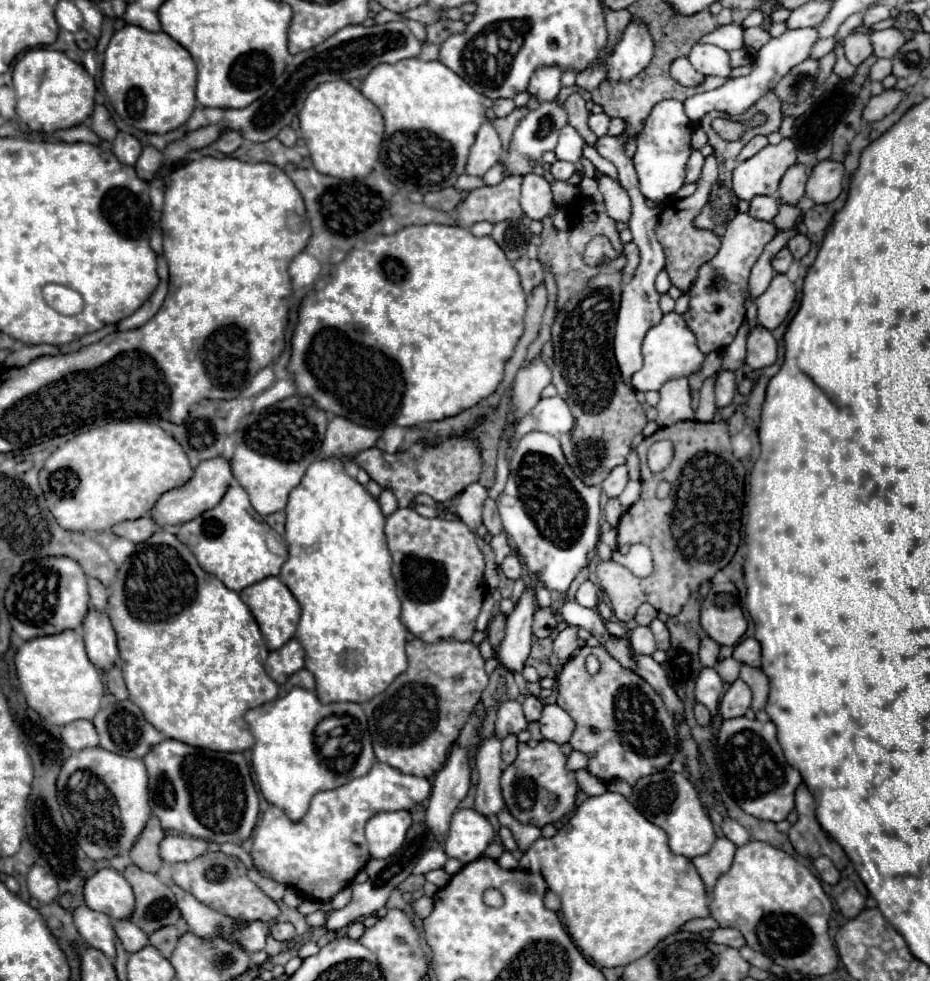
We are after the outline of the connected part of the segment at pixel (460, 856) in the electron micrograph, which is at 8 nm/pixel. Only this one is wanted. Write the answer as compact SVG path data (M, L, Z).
M458 810L452 816L444 852L462 864L468 864L480 858L492 840L494 828L486 816L476 810Z

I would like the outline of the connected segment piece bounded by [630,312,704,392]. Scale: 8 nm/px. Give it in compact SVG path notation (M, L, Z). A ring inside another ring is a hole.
M676 312L664 314L660 324L648 330L642 344L642 356L644 356L644 366L638 372L634 372L630 378L632 388L640 392L660 390L664 382L676 376L690 376L692 372L700 370L702 360L704 360L704 354L696 348L696 338L692 336L692 330L684 324L684 318Z

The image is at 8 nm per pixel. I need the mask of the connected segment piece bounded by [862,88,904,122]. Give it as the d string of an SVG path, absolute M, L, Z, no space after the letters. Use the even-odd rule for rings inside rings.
M894 88L884 90L878 96L872 96L870 102L866 104L864 112L862 112L864 120L874 122L874 120L880 120L880 118L888 116L898 106L898 102L902 100L902 96L904 96L904 92L902 90L894 90Z

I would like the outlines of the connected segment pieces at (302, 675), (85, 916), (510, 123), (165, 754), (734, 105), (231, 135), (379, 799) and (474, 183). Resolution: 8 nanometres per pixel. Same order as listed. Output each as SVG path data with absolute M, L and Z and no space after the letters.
M304 668L304 670L300 670L288 678L288 682L284 684L284 690L292 690L296 686L306 688L306 690L314 690L314 676Z
M80 906L74 910L74 924L88 946L104 952L108 958L116 956L116 932L110 916L106 916L104 912L90 910L88 906Z
M522 106L522 108L514 108L508 116L504 116L504 118L494 118L492 120L492 126L496 128L496 132L500 134L500 140L502 140L502 146L504 148L508 148L508 144L510 144L510 140L512 140L512 134L514 134L514 130L516 130L516 126L518 126L518 122L528 114L530 110L528 110L528 106Z
M164 740L148 756L142 758L150 776L150 808L152 814L160 818L164 830L184 832L208 842L232 842L242 844L254 830L258 820L258 794L250 776L250 768L240 752L234 754L214 754L210 750L200 750L178 740Z
M810 26L810 28L794 28L794 30L786 30L782 36L778 38L770 38L768 44L764 44L758 50L758 56L752 64L752 72L748 76L740 76L734 80L728 80L724 86L710 90L710 92L702 92L696 94L692 98L688 98L684 102L684 112L692 122L698 122L704 114L718 110L718 112L728 112L728 114L742 114L744 110L748 110L760 96L764 96L768 90L772 90L780 78L784 78L796 64L804 62L810 56L812 46L818 40L818 28Z
M224 132L224 136L220 136L216 146L220 152L224 152L228 156L228 154L234 154L242 146L242 142L244 142L244 138L238 132Z
M376 762L372 772L368 772L366 776L350 780L348 784L344 784L340 788L318 792L312 798L308 814L298 822L292 822L280 808L270 806L262 816L262 828L260 828L260 824L256 826L254 846L252 846L252 860L254 860L258 872L264 878L270 878L274 882L292 886L294 890L298 890L302 896L306 896L310 900L330 902L342 888L346 888L354 880L354 876L370 860L368 844L366 844L366 838L364 838L366 822L374 814L380 814L380 812L396 812L396 810L408 810L410 812L416 804L424 802L430 796L430 788L432 786L426 778L402 774L400 770L396 770L388 764Z
M462 174L458 178L458 182L454 184L454 188L458 188L458 190L474 190L480 186L484 186L484 180L480 176L468 176L468 174Z

